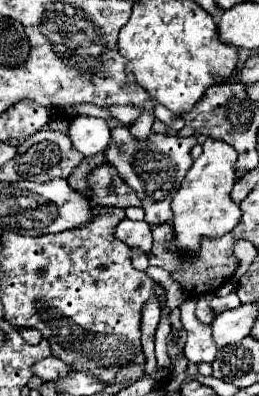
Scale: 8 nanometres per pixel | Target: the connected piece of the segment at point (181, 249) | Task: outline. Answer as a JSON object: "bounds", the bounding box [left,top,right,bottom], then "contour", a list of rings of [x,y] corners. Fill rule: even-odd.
{"bounds":[169,137,241,253],"contour":[[[207,137],[207,141],[203,143],[203,155],[193,161],[181,183],[181,189],[175,193],[171,203],[171,209],[175,213],[175,239],[169,245],[171,249],[177,249],[177,253],[195,253],[199,249],[201,237],[223,237],[235,229],[241,217],[239,205],[231,199],[231,189],[239,179],[235,163],[237,151],[229,143]]]}

